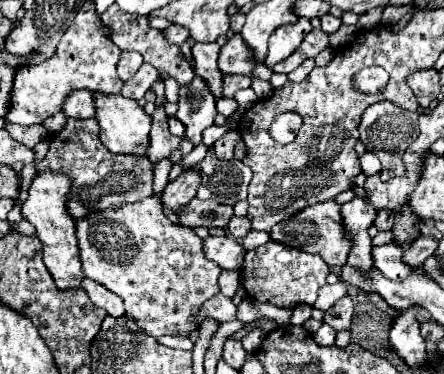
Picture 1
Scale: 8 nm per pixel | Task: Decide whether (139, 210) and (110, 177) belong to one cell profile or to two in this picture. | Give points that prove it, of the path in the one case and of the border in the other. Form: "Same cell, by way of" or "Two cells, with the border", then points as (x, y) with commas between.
Two cells, with the border (75, 220), (80, 220), (90, 213), (107, 209), (109, 206), (122, 206), (126, 203), (144, 200), (153, 194)

